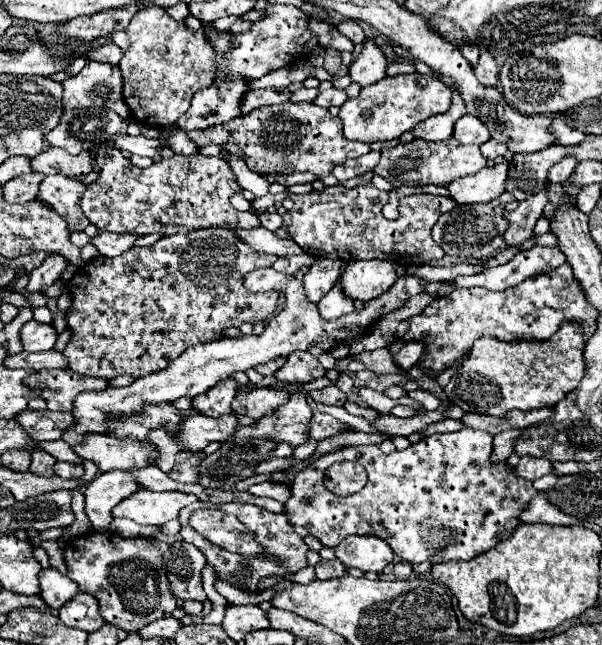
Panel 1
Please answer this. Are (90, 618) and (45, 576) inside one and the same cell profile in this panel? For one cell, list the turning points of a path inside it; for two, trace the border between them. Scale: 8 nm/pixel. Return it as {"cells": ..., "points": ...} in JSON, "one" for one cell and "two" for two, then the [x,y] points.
{"cells":"two","points":[[59,611],[63,607],[63,604],[69,603],[69,600],[72,600],[75,596],[77,596],[77,594],[79,594],[80,591]]}

